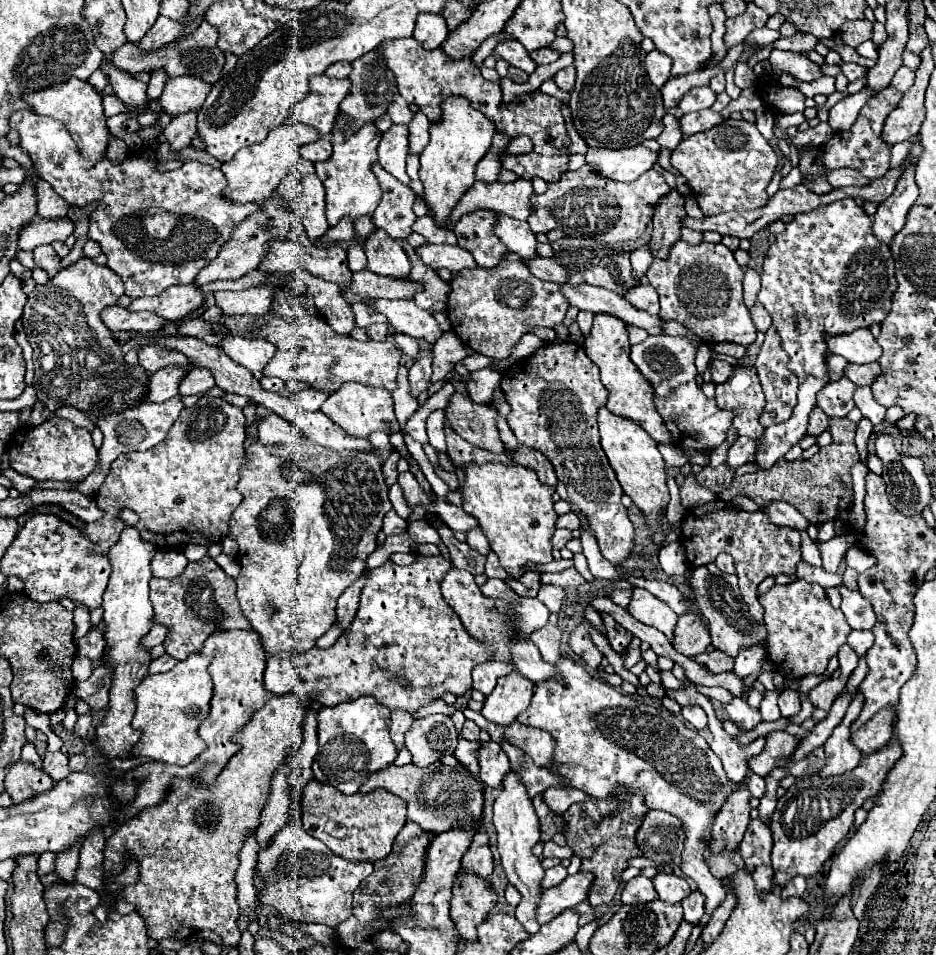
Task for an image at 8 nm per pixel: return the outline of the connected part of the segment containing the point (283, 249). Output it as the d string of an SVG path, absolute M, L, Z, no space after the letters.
M270 241L270 251L268 255L262 259L260 263L260 271L268 271L268 273L292 273L294 269L306 269L308 273L312 273L314 277L320 277L324 281L336 283L340 289L348 287L348 279L352 279L352 271L348 269L346 263L346 251L334 243L328 249L318 249L318 247L302 247L298 241Z

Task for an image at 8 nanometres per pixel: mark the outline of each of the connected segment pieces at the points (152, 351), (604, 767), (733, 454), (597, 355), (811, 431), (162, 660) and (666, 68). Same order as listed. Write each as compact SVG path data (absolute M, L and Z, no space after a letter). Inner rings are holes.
M159 345L138 347L138 363L142 365L142 369L148 375L152 375L154 371L158 371L162 367L168 367L168 365L188 367L188 359L184 354Z
M560 659L556 667L562 681L548 679L544 683L538 683L536 693L532 695L530 707L518 715L518 721L522 725L544 729L556 739L556 753L548 769L556 767L558 773L570 781L572 787L582 789L594 799L608 799L618 789L640 791L644 795L644 805L648 809L660 809L678 817L686 835L680 869L706 895L704 907L706 907L706 913L712 915L712 911L724 901L726 891L722 881L708 871L708 863L704 863L704 851L708 847L704 841L704 833L706 829L714 825L716 811L720 811L720 807L724 805L724 799L728 799L728 795L732 795L732 791L738 789L740 783L734 783L726 777L720 759L714 755L714 751L704 741L704 737L700 737L696 729L686 727L686 723L678 715L670 713L664 707L652 707L628 695L622 695L614 687L592 677L582 665L574 663L572 659Z
M738 437L736 443L728 449L728 455L726 455L726 463L728 463L728 469L736 469L748 461L754 459L754 453L756 453L756 445L758 441L752 441L748 437Z
M594 315L592 331L584 339L584 349L586 349L586 355L598 365L600 379L604 387L610 391L608 403L606 403L608 411L636 421L656 443L672 443L672 435L668 435L668 429L654 407L652 385L644 379L644 375L640 375L640 371L636 371L636 365L630 361L626 323L620 323L620 319L616 319L614 315Z
M816 405L812 409L810 421L808 421L808 435L820 435L824 429L828 427L828 415L824 415L824 411L820 411L820 405Z
M162 655L162 657L154 659L154 661L150 661L148 673L150 673L150 675L152 675L152 673L164 673L164 671L172 669L176 663L178 663L178 661L176 661L174 657L170 657L170 655Z
M650 51L646 53L646 73L650 77L650 81L660 89L668 77L670 77L670 67L672 67L672 61L660 53L660 51Z

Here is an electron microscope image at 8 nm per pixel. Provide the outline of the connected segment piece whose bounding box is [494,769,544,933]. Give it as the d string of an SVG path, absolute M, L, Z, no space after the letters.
M510 769L508 777L502 781L502 791L498 799L494 801L494 827L498 831L498 853L502 859L502 865L506 869L508 881L518 887L522 893L522 901L516 907L516 919L522 923L524 931L536 933L540 929L536 921L536 903L538 903L538 893L540 893L540 879L544 877L544 869L540 865L540 859L532 855L532 847L540 841L540 821L534 811L532 799L526 791L526 785L522 783L522 777Z

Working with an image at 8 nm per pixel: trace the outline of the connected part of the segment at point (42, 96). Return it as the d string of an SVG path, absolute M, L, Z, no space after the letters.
M68 79L68 83L60 83L56 87L44 87L44 91L32 91L24 95L24 101L32 107L36 115L46 115L56 121L62 121L72 139L78 143L84 157L98 161L100 153L108 147L108 127L106 127L106 115L102 111L102 97L92 89L90 83L80 79Z

